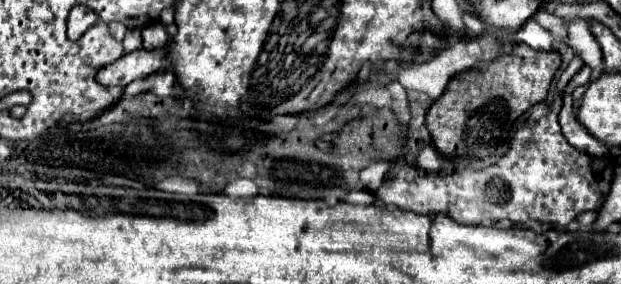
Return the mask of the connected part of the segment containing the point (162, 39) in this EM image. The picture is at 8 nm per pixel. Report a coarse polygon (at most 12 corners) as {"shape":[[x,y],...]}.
{"shape":[[160,22],[142,30],[144,50],[166,46],[170,36]]}

